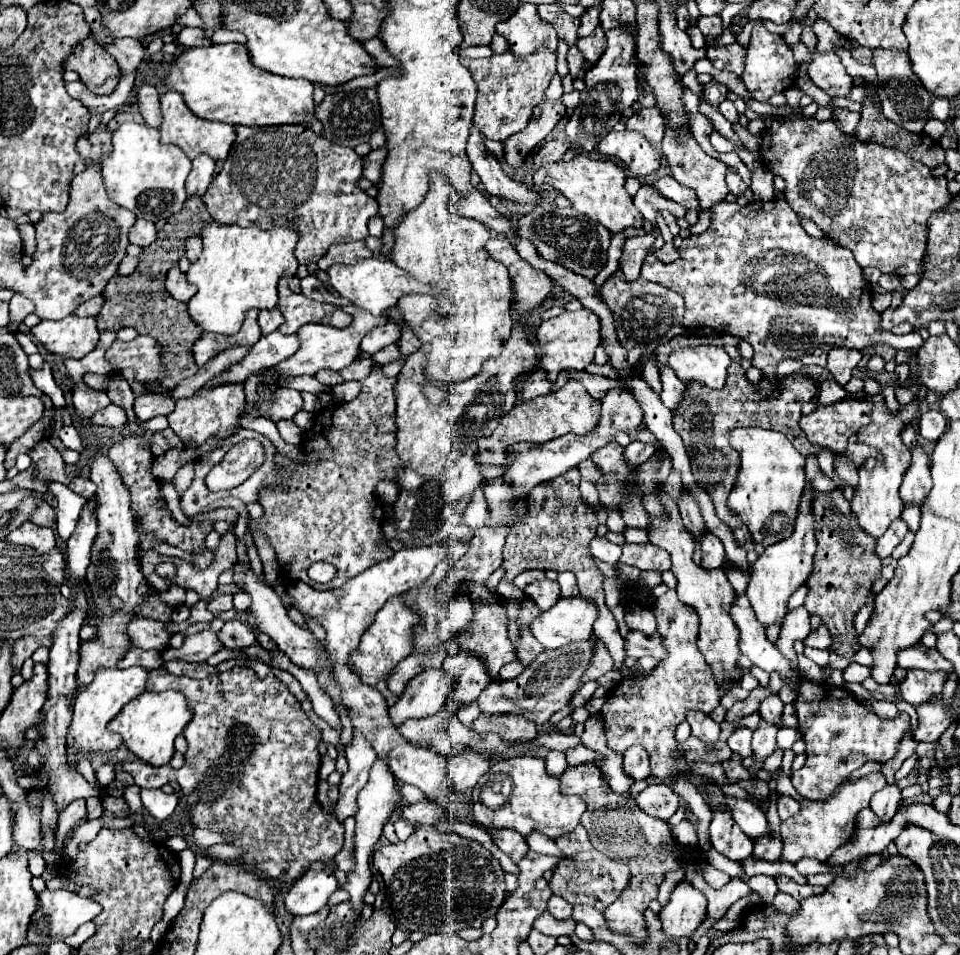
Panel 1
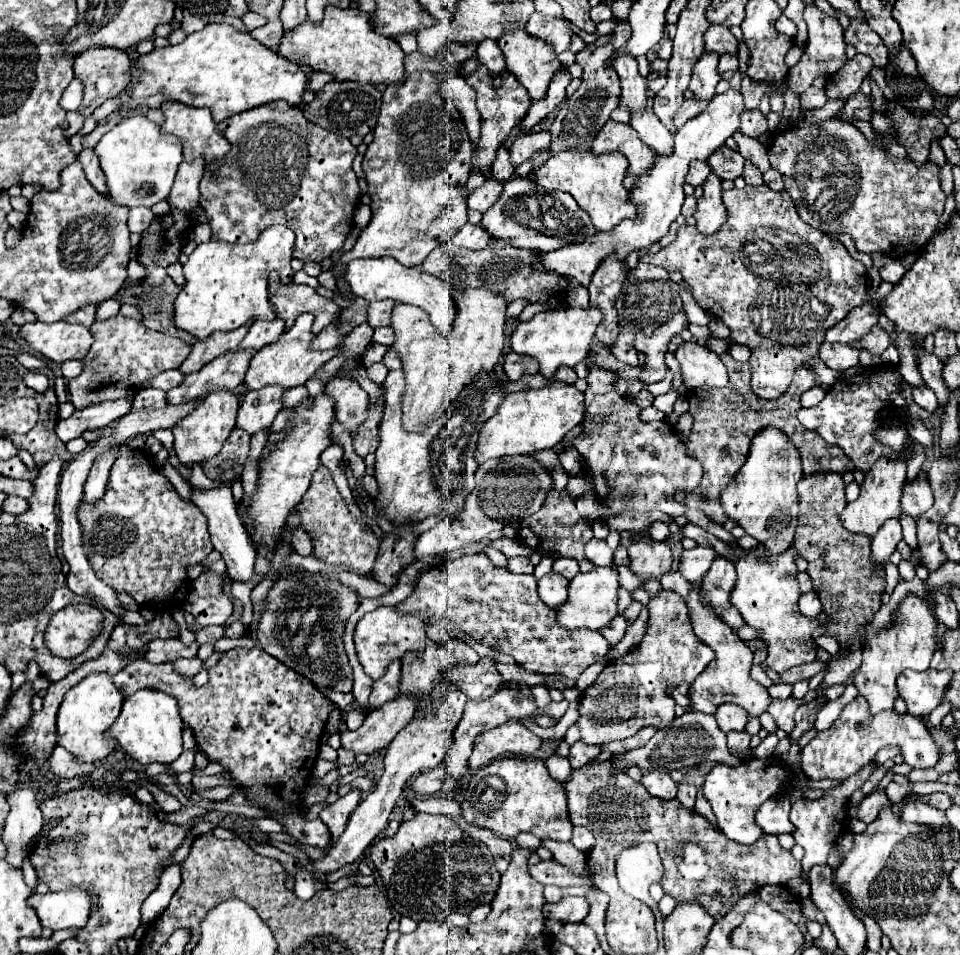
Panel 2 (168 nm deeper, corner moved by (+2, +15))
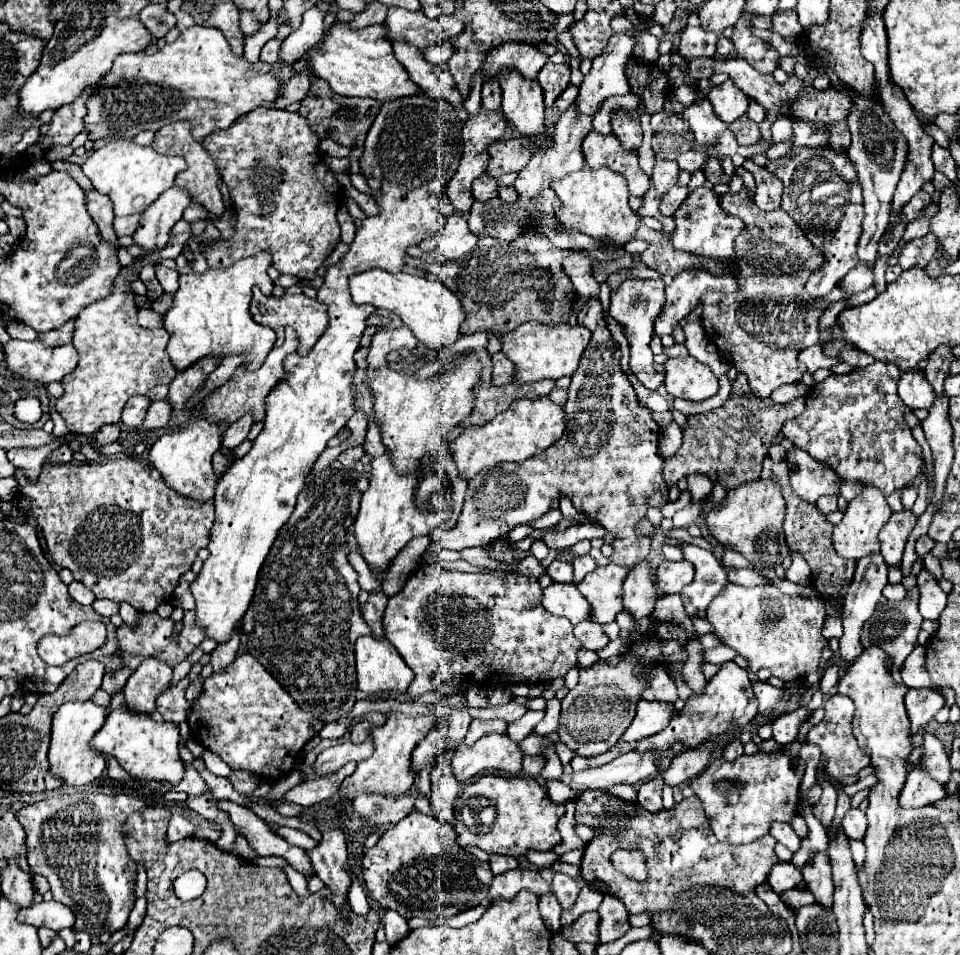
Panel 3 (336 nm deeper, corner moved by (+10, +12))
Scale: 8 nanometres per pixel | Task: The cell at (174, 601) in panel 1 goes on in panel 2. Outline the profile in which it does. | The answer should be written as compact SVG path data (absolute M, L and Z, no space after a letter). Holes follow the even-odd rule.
M125 450L117 456L111 466L105 496L95 504L83 502L77 508L77 520L81 526L83 550L95 574L113 590L127 592L139 606L149 606L155 610L175 610L185 606L189 596L187 568L201 564L213 550L207 520L201 510L183 500L173 484L155 470L153 458L141 450Z

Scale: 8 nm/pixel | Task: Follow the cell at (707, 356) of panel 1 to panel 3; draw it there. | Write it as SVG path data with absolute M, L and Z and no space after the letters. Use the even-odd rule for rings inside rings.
M673 357L665 361L665 387L669 395L701 401L719 391L713 371L695 357Z

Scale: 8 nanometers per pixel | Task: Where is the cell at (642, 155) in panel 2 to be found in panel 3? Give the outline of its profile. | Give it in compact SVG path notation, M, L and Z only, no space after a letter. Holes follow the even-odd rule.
M591 131L583 141L583 155L585 163L591 169L609 167L617 173L621 173L629 183L631 195L643 195L649 189L649 177L639 167L637 153L629 153L621 147L621 141L617 137L603 135L597 131Z

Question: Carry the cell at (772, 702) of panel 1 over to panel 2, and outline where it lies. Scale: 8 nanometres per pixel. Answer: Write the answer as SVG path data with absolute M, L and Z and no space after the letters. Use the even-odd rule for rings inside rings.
M809 692L809 694L807 694L805 698L801 698L801 700L797 700L797 698L789 698L789 700L773 700L767 712L773 716L773 720L777 722L777 726L779 726L781 730L785 730L787 734L791 734L793 728L795 728L795 720L793 720L795 710L797 710L799 706L811 702L813 698L815 698L815 692Z

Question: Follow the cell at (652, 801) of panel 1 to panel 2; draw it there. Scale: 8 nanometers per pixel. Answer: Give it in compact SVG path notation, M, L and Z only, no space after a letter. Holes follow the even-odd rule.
M647 772L643 776L643 786L651 796L661 800L673 800L677 796L677 784L667 772Z

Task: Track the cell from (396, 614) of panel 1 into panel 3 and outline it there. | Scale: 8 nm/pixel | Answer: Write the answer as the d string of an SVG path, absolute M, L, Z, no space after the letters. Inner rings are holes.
M365 635L355 643L357 685L365 693L405 691L413 681L413 671L395 651L387 637Z

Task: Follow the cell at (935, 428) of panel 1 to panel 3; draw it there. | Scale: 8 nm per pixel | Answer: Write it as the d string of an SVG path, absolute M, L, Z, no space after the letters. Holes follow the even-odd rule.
M909 371L901 375L899 397L909 409L927 409L935 399L935 391L929 381L919 371Z

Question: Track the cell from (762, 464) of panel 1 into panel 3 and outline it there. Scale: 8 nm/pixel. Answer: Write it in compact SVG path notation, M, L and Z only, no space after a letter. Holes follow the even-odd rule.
M757 479L729 489L725 501L713 507L707 515L707 525L717 543L733 547L759 569L771 569L789 555L783 531L785 501L780 488L768 489L761 485L761 479Z

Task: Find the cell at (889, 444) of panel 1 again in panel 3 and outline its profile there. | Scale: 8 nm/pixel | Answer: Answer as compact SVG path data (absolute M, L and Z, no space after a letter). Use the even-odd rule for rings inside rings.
M865 485L861 495L857 495L845 509L845 515L843 519L833 527L833 545L835 545L835 551L845 557L845 559L861 559L873 551L879 551L879 545L877 543L877 535L881 531L881 527L889 521L889 515L891 515L891 507L887 505L887 499L885 495L881 495L881 491L877 491L877 487L873 485Z

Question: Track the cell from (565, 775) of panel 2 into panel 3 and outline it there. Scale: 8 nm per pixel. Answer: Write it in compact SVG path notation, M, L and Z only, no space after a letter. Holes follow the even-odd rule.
M549 779L547 781L547 795L555 803L565 803L567 799L577 799L577 791L573 791L569 785L561 783L559 779Z

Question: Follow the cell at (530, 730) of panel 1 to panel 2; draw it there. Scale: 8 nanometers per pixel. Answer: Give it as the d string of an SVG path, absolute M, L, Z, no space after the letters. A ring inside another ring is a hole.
M509 720L477 736L477 740L473 742L473 754L469 758L469 768L479 770L505 754L527 758L533 756L533 752L539 748L541 740L533 732L529 732L521 722Z

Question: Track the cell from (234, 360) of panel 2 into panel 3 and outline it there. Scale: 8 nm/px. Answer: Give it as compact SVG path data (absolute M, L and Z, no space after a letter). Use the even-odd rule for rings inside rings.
M161 399L161 401L153 401L149 411L147 411L147 417L143 421L143 425L139 425L141 431L149 431L149 429L161 429L169 423L171 419L171 413L173 413L173 407L167 399Z

